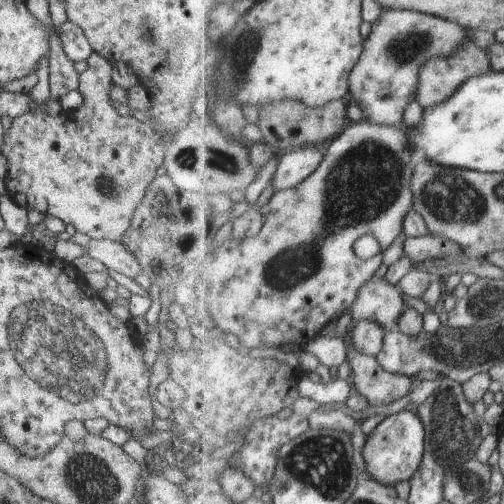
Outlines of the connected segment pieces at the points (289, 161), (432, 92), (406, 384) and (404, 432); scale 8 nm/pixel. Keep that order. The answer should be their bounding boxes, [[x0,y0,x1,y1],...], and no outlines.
[[271,146,326,192],[418,40,493,109],[347,340,416,406],[362,408,425,485]]

